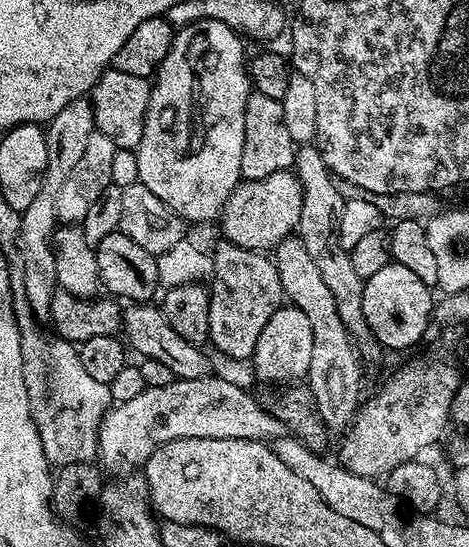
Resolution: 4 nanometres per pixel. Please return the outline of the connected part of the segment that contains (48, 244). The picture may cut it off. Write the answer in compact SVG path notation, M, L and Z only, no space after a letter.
M87 96L74 99L54 115L52 121L47 122L46 147L48 148L48 162L46 175L42 179L42 187L38 187L38 196L32 200L30 207L26 207L20 214L20 254L22 255L23 282L26 286L24 294L30 303L32 314L37 320L47 320L50 311L50 300L56 293L57 286L57 259L54 248L54 238L58 228L58 195L62 195L62 187L66 179L78 167L82 159L82 151L86 151L86 143L90 143L90 135L96 132L96 120L92 110L92 102Z

